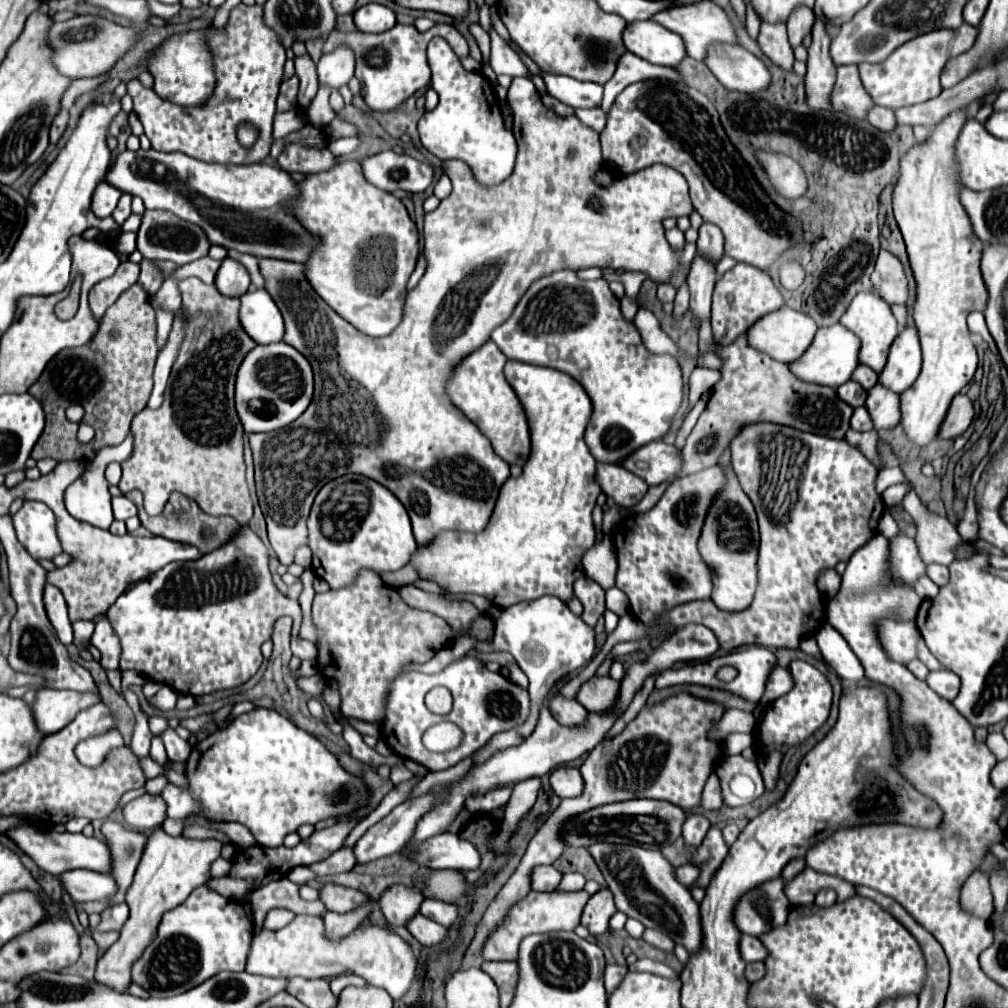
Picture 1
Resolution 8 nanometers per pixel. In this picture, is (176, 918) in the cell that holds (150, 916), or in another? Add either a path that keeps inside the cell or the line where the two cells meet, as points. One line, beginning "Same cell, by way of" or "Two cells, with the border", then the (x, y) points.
Two cells, with the border (131, 967), (136, 958), (139, 958), (140, 954), (155, 940), (156, 930), (161, 922), (161, 917), (167, 911), (181, 905), (197, 887), (205, 884)

